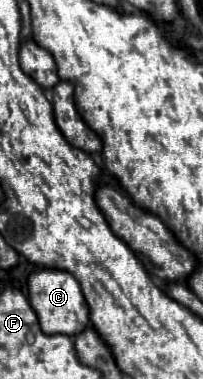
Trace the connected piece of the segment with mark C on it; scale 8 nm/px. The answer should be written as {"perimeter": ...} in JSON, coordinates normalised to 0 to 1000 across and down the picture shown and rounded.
{"perimeter":[[[192,710],[143,726],[143,799],[163,805],[202,868],[232,884],[310,879],[310,884],[379,884],[438,858],[438,805],[399,773],[379,736],[340,715],[300,710]]]}

